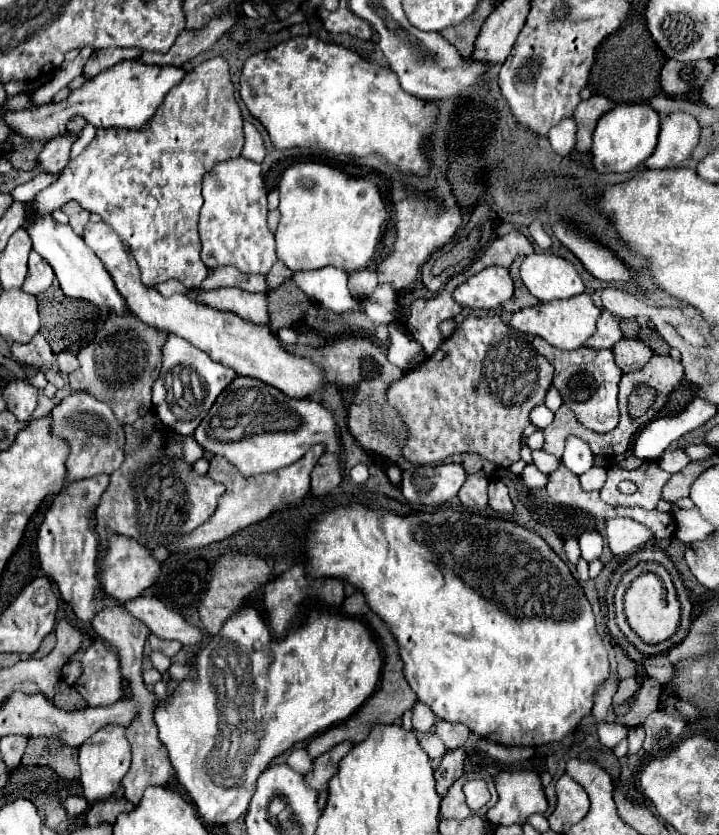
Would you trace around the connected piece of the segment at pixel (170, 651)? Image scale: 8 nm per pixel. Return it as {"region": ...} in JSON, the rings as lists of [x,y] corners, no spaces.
{"region":[[[148,637],[148,643],[150,643],[152,651],[160,651],[168,657],[174,657],[182,649],[182,643],[178,643],[178,641],[152,641],[152,637]]]}

